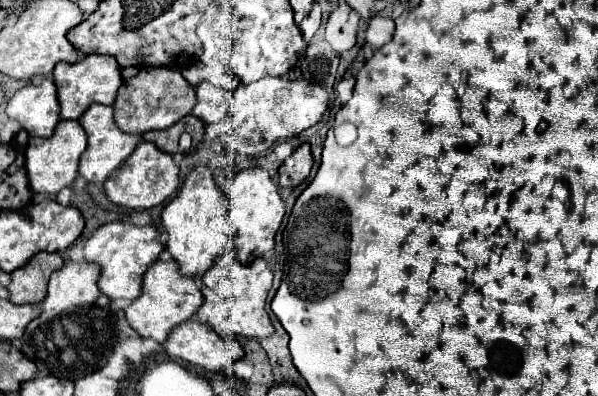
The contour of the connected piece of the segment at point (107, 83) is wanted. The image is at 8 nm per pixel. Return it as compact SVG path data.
M90 54L84 56L82 60L78 60L76 64L66 64L60 62L56 64L56 68L52 70L52 78L54 84L58 88L58 100L60 100L60 116L64 120L78 120L84 110L98 102L98 104L106 104L110 106L116 98L116 92L122 84L122 76L120 76L120 66L116 62L114 56L100 56L100 54Z

